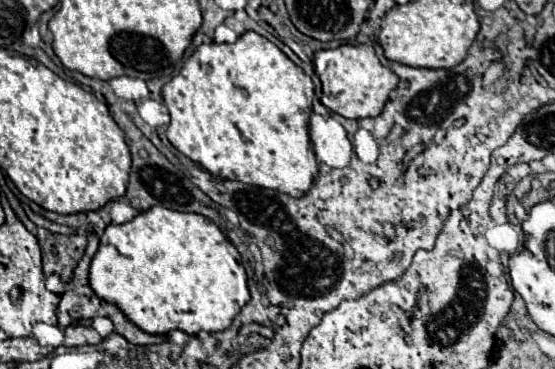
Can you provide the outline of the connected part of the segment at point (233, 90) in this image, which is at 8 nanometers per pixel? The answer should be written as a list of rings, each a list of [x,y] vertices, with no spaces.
[[[246,32],[234,44],[200,44],[184,62],[180,74],[162,88],[162,100],[172,118],[166,138],[178,152],[194,164],[200,164],[212,176],[240,180],[300,198],[310,190],[318,174],[318,162],[308,136],[314,89],[311,77],[302,68],[276,44],[256,32]]]

